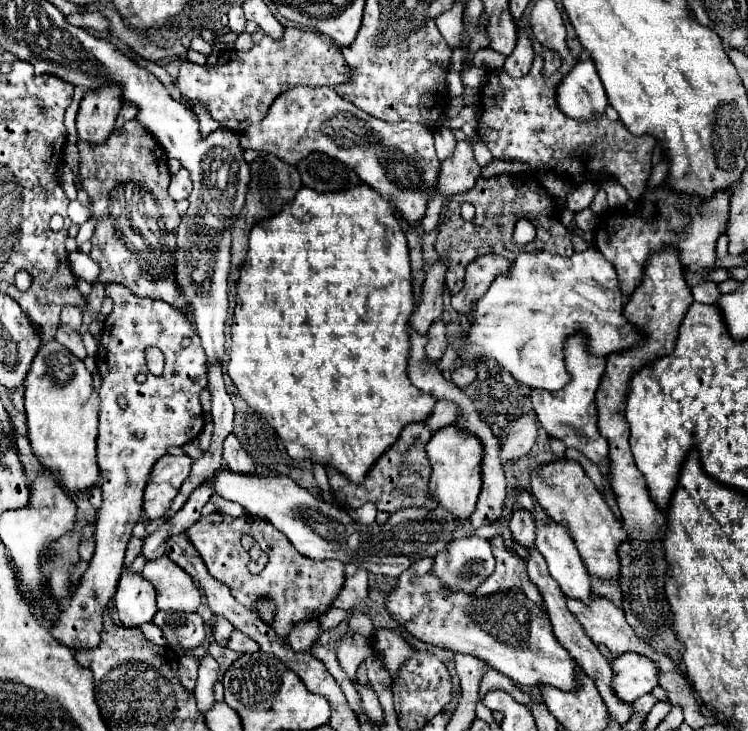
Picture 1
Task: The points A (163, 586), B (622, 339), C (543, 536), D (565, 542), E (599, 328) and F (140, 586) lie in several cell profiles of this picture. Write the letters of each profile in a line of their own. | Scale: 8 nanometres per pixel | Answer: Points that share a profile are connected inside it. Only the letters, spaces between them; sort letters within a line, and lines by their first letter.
A
B E
C D
F

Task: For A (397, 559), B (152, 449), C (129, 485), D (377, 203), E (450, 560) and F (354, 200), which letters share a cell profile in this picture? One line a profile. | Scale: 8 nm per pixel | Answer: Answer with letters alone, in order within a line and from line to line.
A
B C
D F
E

